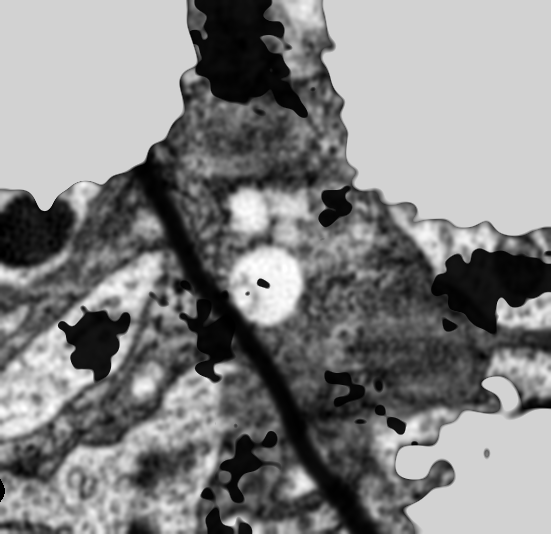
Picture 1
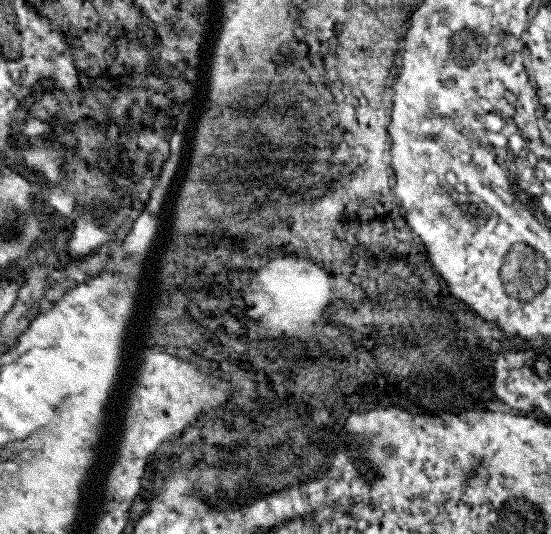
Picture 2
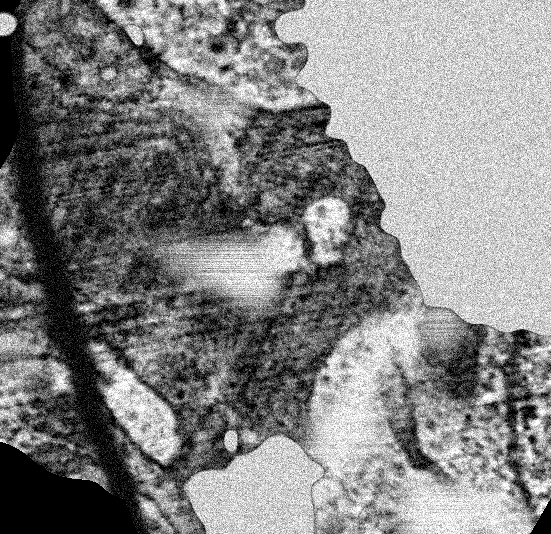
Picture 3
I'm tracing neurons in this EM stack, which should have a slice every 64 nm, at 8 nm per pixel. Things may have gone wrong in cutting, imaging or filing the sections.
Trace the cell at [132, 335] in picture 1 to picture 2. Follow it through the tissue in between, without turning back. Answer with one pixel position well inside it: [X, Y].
[80, 343]

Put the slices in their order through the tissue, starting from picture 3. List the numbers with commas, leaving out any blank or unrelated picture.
3, 2, 1

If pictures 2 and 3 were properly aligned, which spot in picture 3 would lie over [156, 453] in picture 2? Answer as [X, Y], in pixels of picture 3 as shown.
[395, 436]

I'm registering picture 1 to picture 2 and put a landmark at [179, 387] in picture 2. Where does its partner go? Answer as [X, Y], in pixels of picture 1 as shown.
[258, 389]

